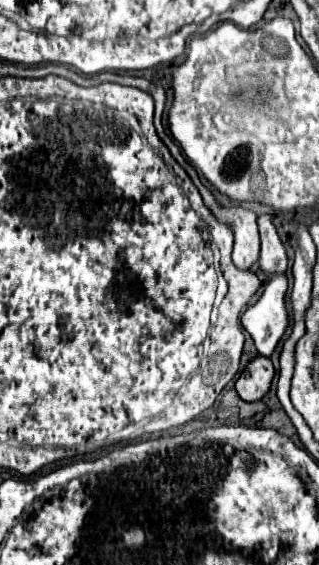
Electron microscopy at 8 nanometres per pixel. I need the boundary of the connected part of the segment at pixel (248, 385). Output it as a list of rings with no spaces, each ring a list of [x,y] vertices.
[[[258,355],[246,365],[242,375],[238,377],[236,391],[244,401],[258,401],[268,393],[272,377],[274,377],[272,361],[268,357]]]

